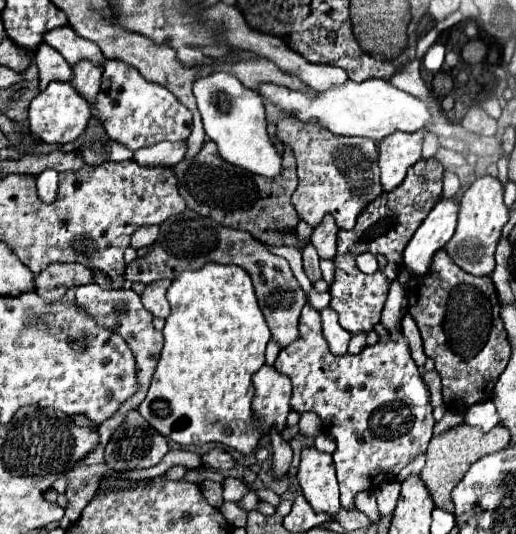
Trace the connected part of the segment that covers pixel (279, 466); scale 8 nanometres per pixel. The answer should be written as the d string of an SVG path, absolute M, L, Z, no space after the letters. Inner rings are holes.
M270 429L270 439L272 439L272 449L274 449L274 475L282 477L292 461L292 447L288 441L284 441L282 433L278 429Z

